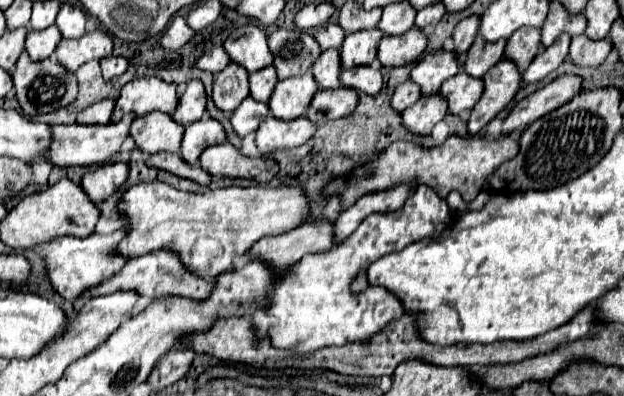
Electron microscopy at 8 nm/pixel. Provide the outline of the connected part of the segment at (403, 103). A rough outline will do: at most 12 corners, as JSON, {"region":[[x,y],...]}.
{"region":[[413,82],[399,84],[391,108],[403,112],[421,98]]}

